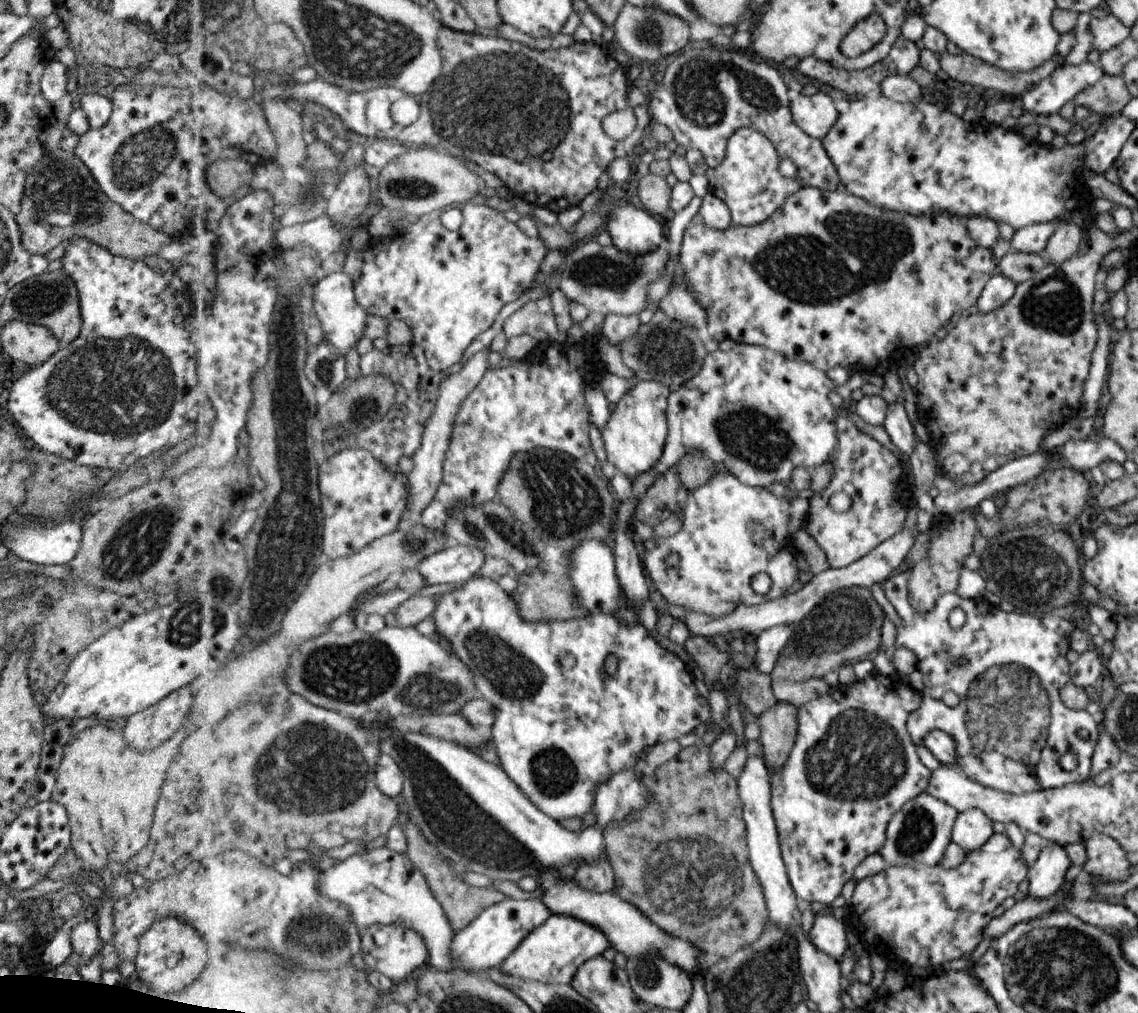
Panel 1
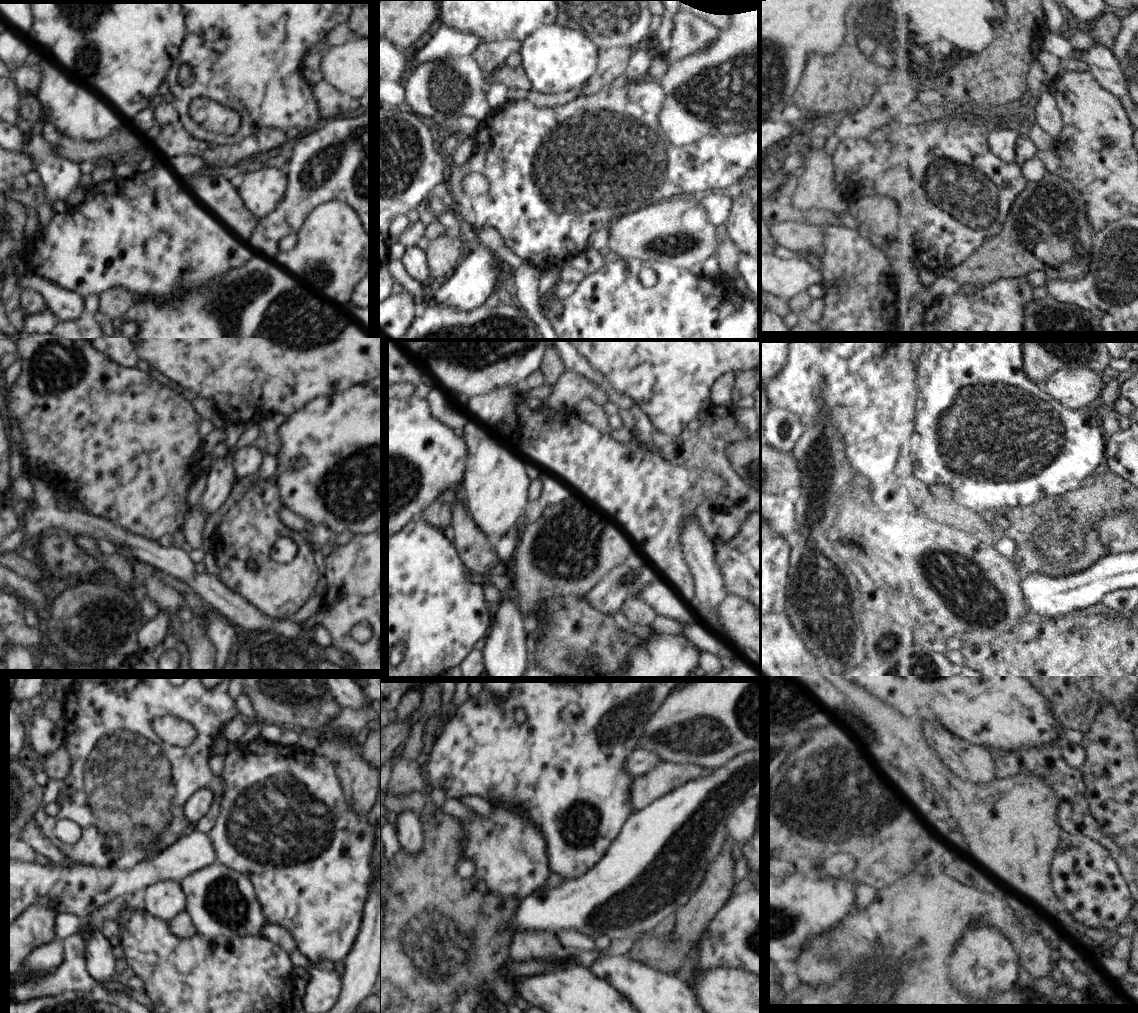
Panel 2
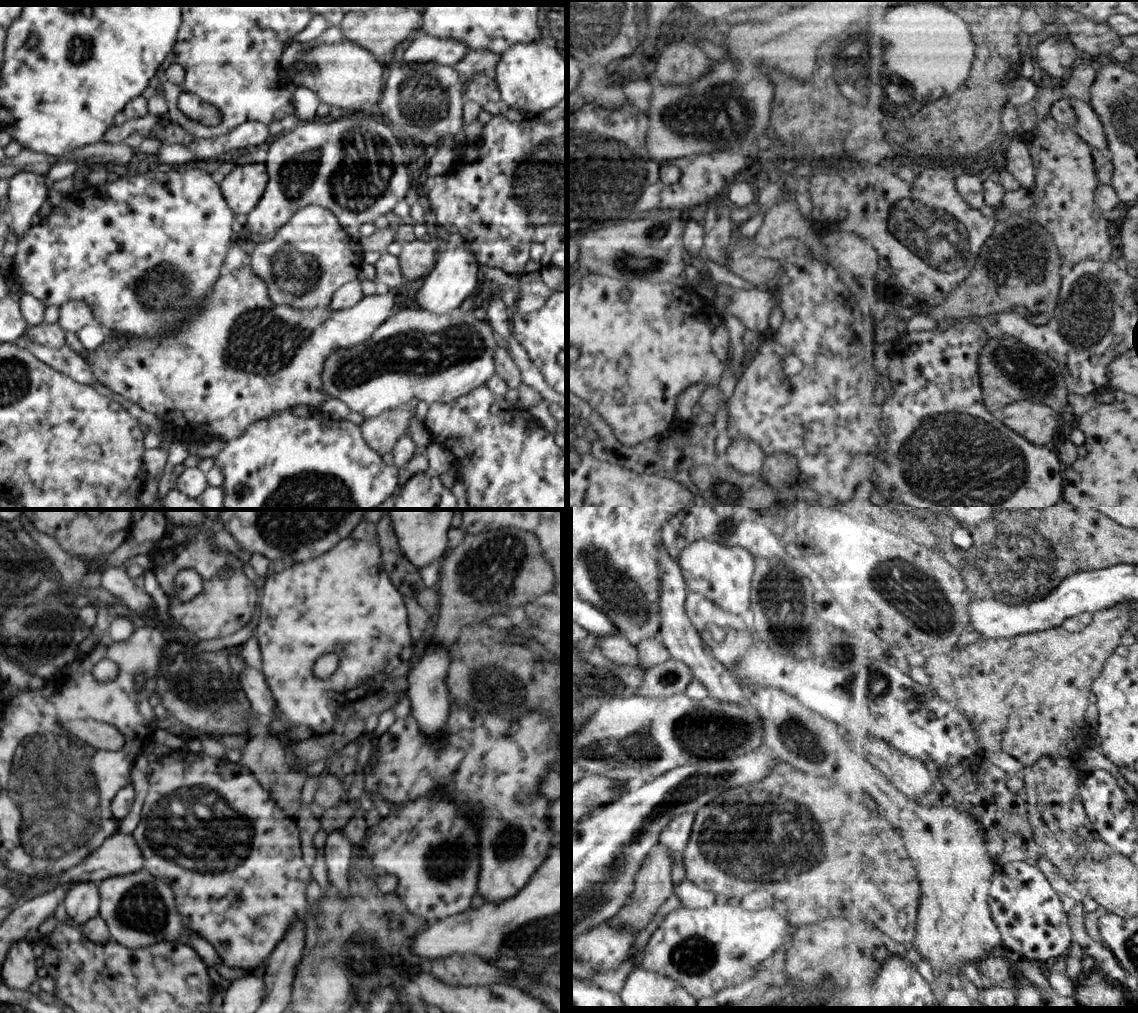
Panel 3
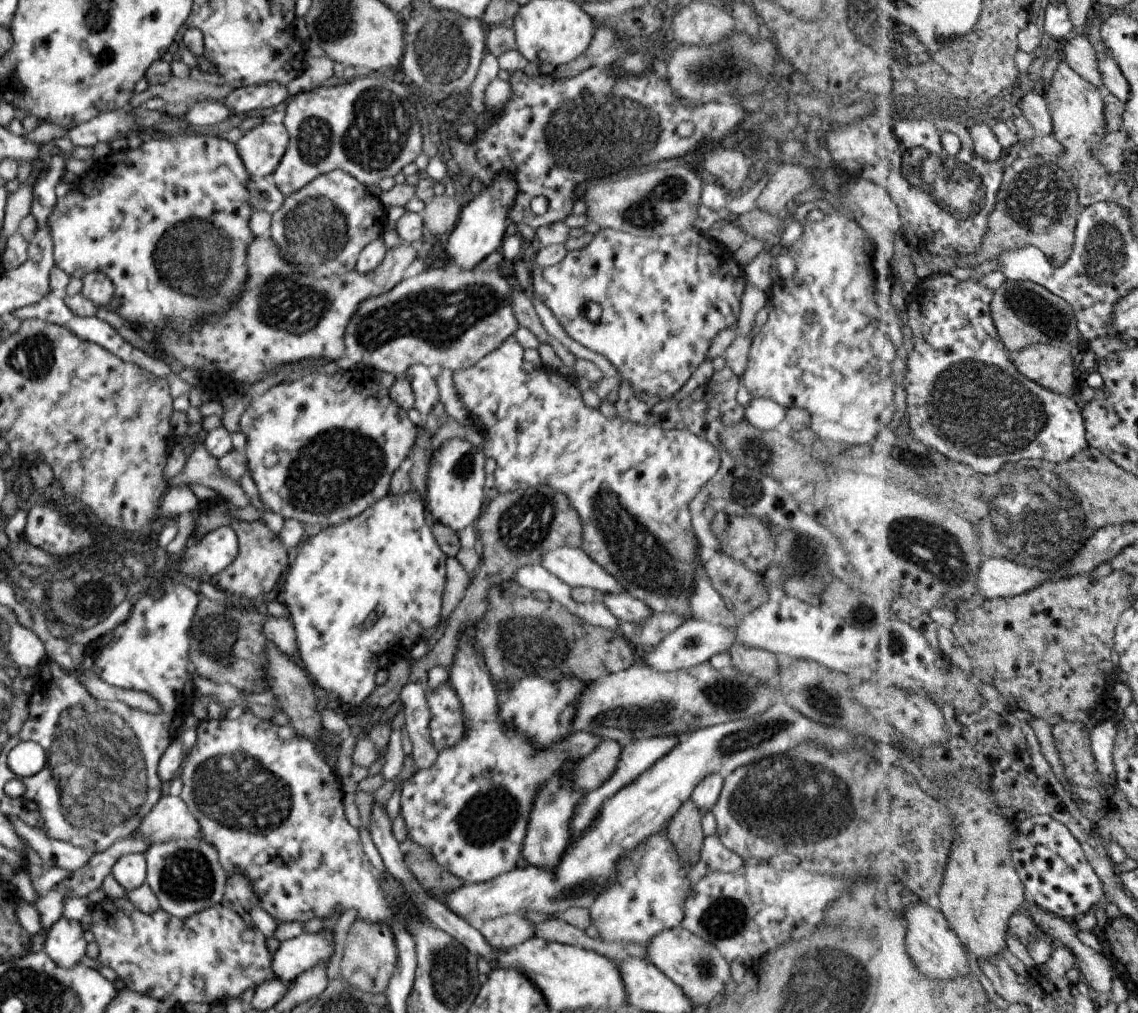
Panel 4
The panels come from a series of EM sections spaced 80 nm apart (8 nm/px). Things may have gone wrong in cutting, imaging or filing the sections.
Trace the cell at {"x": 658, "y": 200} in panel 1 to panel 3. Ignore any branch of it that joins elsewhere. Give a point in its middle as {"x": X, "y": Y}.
{"x": 413, "y": 260}

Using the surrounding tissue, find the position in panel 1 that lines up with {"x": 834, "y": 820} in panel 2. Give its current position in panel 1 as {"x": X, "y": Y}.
{"x": 309, "y": 796}

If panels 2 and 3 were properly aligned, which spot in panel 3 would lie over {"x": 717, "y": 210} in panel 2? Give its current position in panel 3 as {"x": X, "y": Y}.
{"x": 690, "y": 231}

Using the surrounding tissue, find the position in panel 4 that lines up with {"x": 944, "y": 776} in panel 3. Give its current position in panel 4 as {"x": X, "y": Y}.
{"x": 969, "y": 733}

